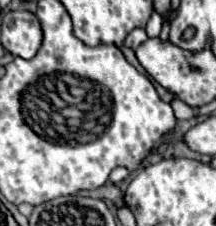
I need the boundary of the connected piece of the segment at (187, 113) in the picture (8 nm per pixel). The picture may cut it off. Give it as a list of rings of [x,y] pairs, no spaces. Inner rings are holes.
[[[173,100],[171,106],[173,106],[173,110],[175,110],[175,118],[177,118],[177,120],[189,120],[189,118],[193,118],[193,110],[191,110],[189,106],[185,106],[183,102]]]

